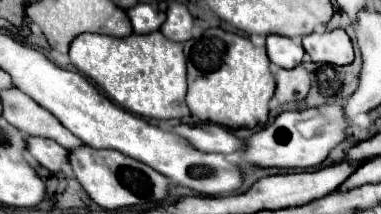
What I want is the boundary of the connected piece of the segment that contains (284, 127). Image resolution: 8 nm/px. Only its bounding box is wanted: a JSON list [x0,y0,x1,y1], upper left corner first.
[244,98,348,168]

